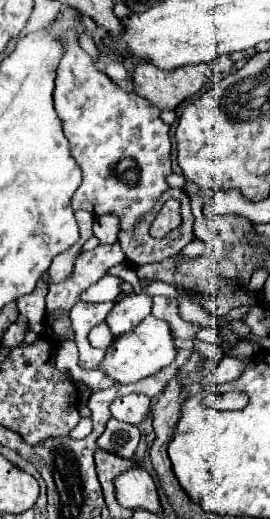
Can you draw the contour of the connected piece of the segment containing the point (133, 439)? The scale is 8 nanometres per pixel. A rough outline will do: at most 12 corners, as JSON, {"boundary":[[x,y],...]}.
{"boundary":[[111,419],[97,447],[133,459],[139,429]]}

